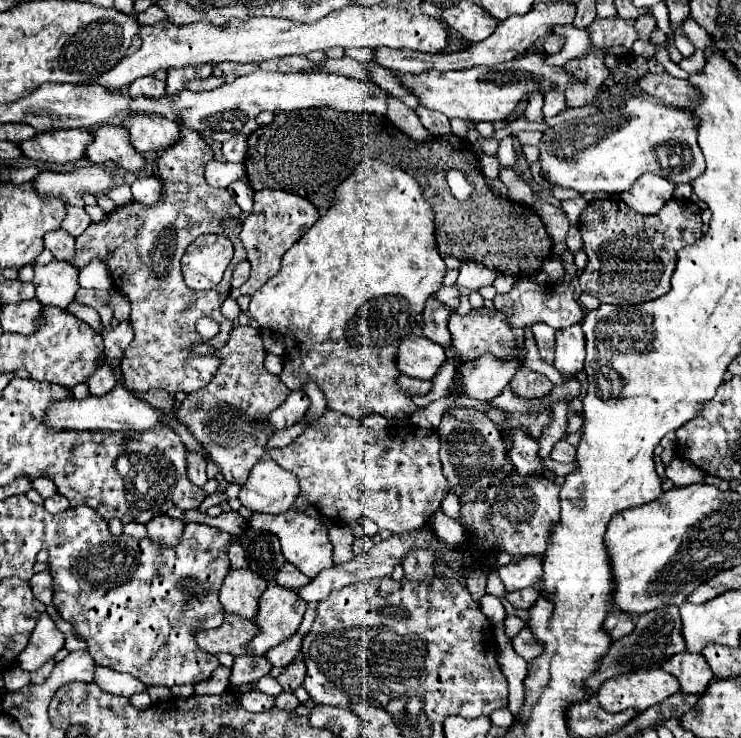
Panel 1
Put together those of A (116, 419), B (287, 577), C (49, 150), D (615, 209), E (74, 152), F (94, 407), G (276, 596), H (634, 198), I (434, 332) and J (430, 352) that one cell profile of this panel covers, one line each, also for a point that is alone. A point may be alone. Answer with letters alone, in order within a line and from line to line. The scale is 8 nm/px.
A F
B
C E
D
G
H
I
J

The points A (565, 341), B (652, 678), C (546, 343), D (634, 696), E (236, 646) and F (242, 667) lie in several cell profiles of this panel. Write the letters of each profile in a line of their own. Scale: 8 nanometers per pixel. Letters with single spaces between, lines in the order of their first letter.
A
B D
C
E
F

